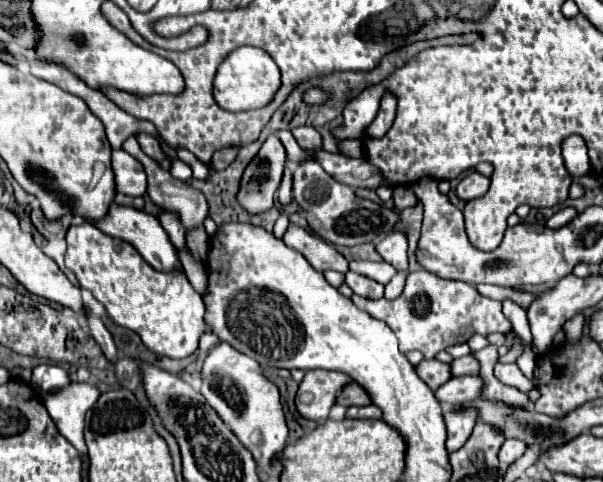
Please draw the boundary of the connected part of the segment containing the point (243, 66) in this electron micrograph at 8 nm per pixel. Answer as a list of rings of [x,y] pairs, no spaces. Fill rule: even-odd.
[[[238,47],[220,65],[214,79],[214,99],[226,111],[250,111],[266,107],[280,89],[280,69],[272,57],[258,47]]]

